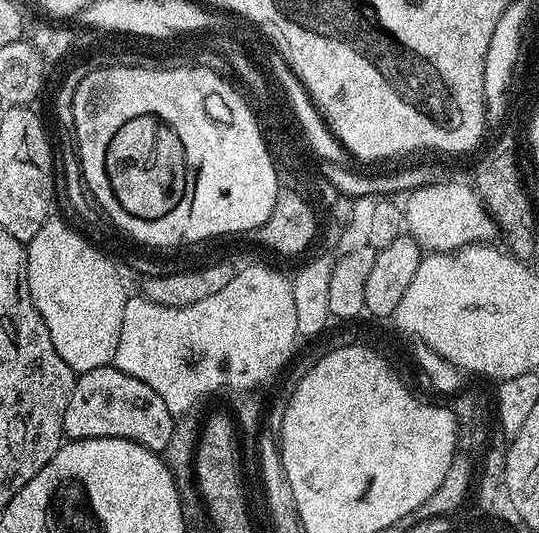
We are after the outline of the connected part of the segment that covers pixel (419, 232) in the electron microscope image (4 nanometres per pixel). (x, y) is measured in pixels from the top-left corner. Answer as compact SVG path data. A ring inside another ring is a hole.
M448 181L432 183L430 187L408 192L406 199L409 200L403 203L403 223L410 237L421 246L422 252L457 251L470 243L485 245L498 238L497 224L470 184L468 187L465 183Z

